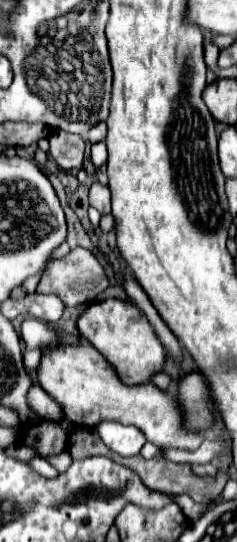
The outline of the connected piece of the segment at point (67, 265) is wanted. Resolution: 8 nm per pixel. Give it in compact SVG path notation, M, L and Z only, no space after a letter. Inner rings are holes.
M76 248L68 256L48 262L48 270L44 270L44 274L38 282L38 294L56 294L62 298L62 302L66 306L86 304L86 300L90 304L104 290L104 280L108 286L108 278L104 274L104 268L98 264L94 254L86 248ZM86 294L88 294L88 298L86 298Z

